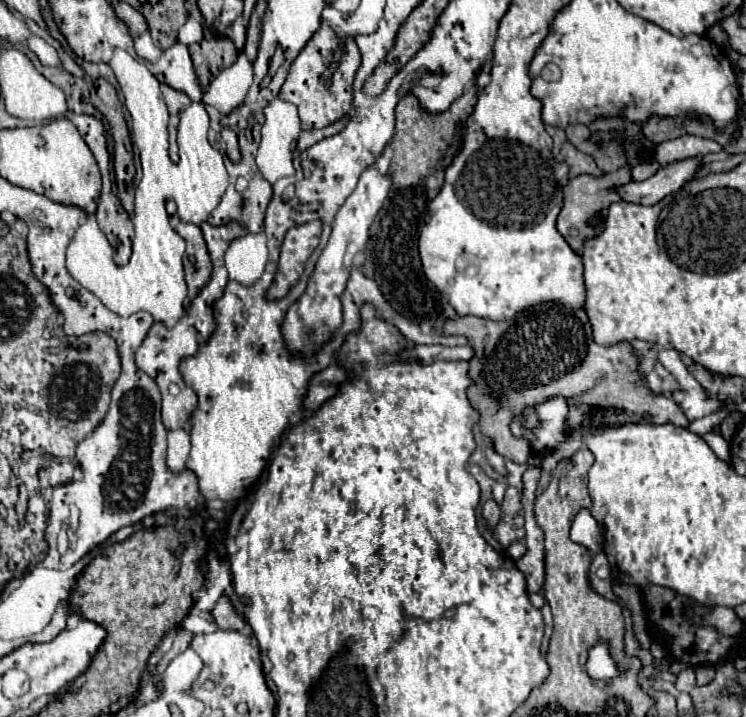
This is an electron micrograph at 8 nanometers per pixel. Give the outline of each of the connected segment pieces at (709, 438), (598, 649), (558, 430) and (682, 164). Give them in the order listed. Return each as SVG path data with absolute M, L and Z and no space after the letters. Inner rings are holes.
M706 433L706 435L702 435L702 439L710 445L710 449L722 459L722 461L728 461L730 459L730 453L728 453L728 443L718 435L718 433Z
M600 641L596 647L590 649L586 667L588 667L588 675L592 679L610 679L610 677L618 675L618 667L614 665L608 651L610 651L610 647L604 641Z
M548 399L542 405L538 405L538 417L540 417L540 427L536 433L526 431L522 427L522 419L516 419L512 423L512 433L516 437L526 437L532 443L532 451L538 455L548 455L558 443L566 441L564 435L564 419L568 415L568 405L566 399Z
M684 159L670 165L660 167L650 179L646 181L630 181L616 189L622 201L640 203L640 205L654 205L662 201L666 195L676 193L700 167L698 159Z

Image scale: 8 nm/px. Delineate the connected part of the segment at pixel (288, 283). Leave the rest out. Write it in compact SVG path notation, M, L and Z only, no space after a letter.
M312 221L288 231L282 243L282 253L274 283L268 289L270 299L282 299L288 293L288 289L298 281L300 273L304 271L306 259L318 245L320 231L322 231L320 221Z

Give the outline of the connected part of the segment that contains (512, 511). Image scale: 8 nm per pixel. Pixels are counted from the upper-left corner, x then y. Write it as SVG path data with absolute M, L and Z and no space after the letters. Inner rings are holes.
M508 487L508 489L506 489L506 497L504 497L504 501L502 501L500 507L502 507L502 513L504 513L506 517L514 517L514 515L518 515L518 513L522 511L520 491L514 489L514 487Z

